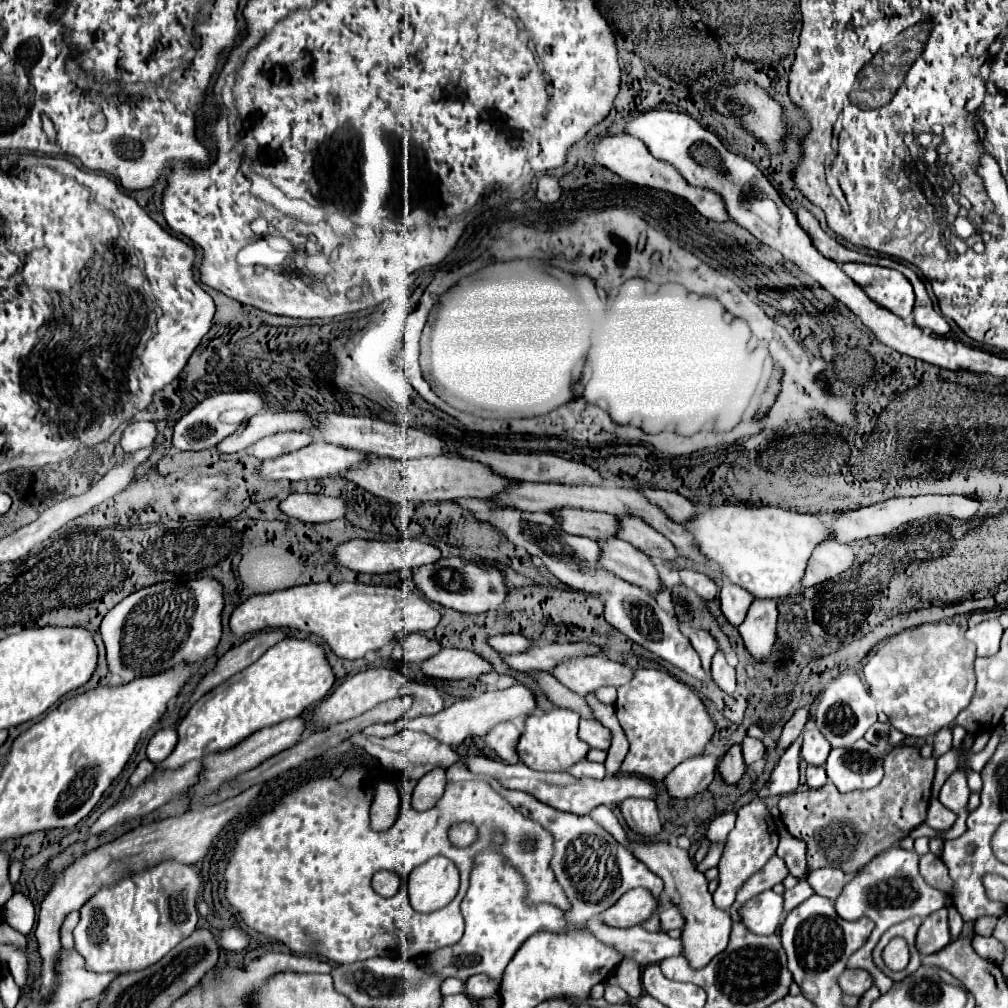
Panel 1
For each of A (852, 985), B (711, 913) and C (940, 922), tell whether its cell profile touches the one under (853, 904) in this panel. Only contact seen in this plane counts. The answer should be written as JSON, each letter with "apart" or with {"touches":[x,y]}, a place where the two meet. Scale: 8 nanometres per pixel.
{"A":{"touches":[865,970]},"B":"apart","C":{"touches":[933,912]}}

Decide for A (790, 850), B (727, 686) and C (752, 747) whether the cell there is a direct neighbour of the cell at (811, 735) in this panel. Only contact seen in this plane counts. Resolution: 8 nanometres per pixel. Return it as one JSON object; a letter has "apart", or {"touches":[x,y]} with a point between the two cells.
{"A":"apart","B":"apart","C":"apart"}

